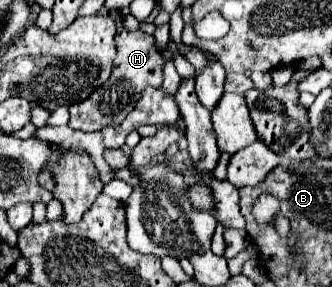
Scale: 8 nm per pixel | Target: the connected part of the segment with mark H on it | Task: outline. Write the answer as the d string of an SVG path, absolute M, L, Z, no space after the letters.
M123 29L115 37L117 57L113 61L111 77L97 87L85 101L71 105L71 121L69 127L97 127L97 125L121 125L121 121L129 115L129 111L141 99L145 87L161 87L163 83L163 65L165 59L161 51L155 47L155 37L143 31L127 31Z

